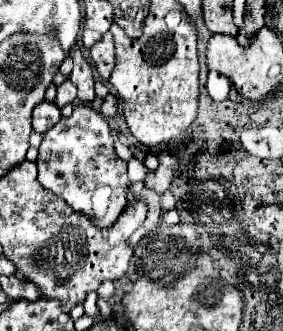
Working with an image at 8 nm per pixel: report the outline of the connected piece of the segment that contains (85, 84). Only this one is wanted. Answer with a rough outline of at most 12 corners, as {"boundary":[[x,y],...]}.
{"boundary":[[80,50],[74,52],[70,80],[78,98],[92,104],[94,74]]}

